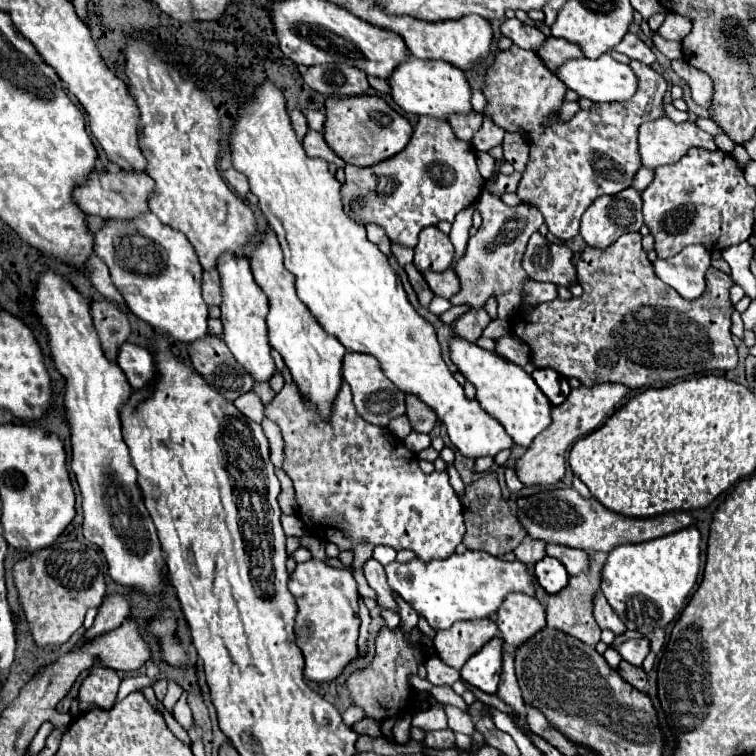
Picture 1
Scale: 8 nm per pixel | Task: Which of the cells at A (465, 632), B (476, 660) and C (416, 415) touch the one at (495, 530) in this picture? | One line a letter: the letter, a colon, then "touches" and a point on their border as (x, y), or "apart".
A: apart
B: apart
C: apart

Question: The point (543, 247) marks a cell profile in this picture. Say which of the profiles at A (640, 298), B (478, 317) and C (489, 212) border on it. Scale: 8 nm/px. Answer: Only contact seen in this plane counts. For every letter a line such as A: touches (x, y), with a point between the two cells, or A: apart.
A: touches (576, 274)
B: apart
C: touches (524, 251)

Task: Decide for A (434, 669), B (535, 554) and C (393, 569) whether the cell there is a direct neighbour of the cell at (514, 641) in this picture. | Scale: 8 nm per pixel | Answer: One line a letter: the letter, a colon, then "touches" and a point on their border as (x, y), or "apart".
A: apart
B: apart
C: touches (514, 593)

